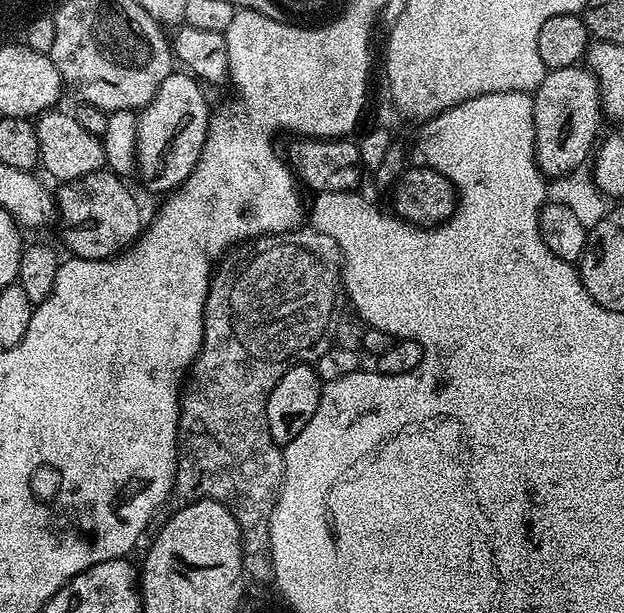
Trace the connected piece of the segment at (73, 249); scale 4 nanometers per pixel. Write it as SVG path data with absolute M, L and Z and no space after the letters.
M105 168L90 176L63 183L54 194L60 234L68 245L68 254L78 258L102 260L124 253L142 233L140 206L128 191L123 177Z

